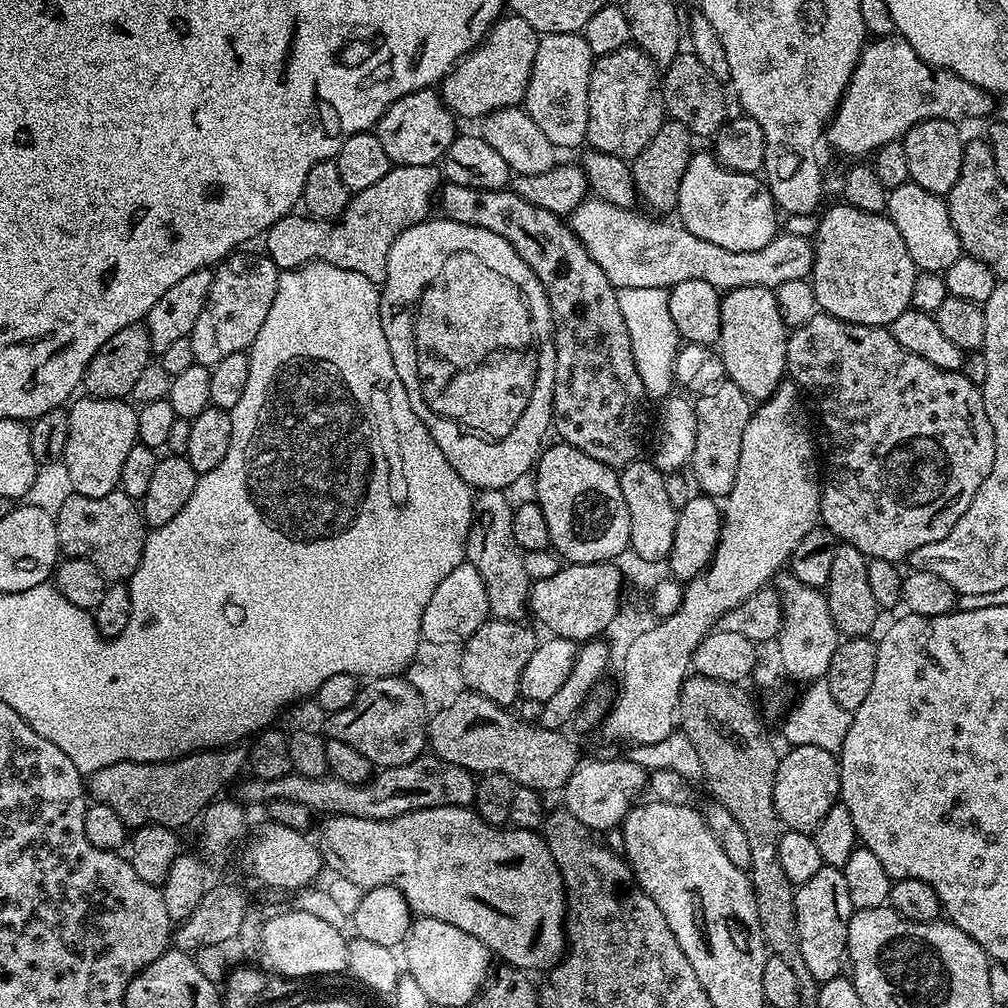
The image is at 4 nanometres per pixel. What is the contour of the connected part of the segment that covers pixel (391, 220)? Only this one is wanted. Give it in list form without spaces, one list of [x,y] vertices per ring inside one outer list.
[[[397,164],[386,174],[386,178],[355,193],[337,220],[313,220],[307,214],[289,214],[274,222],[274,226],[268,228],[262,240],[266,255],[281,270],[300,268],[313,262],[333,264],[354,270],[370,278],[370,282],[378,286],[383,285],[390,246],[396,241],[398,234],[429,219],[431,212],[428,211],[432,208],[432,200],[434,204],[437,199],[441,184],[442,172],[435,164]]]

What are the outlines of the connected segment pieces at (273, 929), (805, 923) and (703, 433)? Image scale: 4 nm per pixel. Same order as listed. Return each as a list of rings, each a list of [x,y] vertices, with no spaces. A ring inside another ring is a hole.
[[[291,910],[280,912],[277,916],[268,916],[264,921],[264,929],[260,936],[263,955],[273,964],[275,971],[283,977],[311,978],[310,976],[328,976],[331,972],[343,973],[348,967],[348,940],[345,933],[327,922],[322,922],[317,915]]]
[[[822,866],[814,878],[796,888],[798,942],[801,943],[803,961],[816,981],[833,980],[845,971],[848,931],[853,911],[850,886],[839,868]]]
[[[725,378],[716,387],[703,393],[694,405],[697,437],[694,438],[694,450],[690,461],[691,479],[703,495],[727,498],[738,474],[738,454],[742,454],[742,430],[746,430],[746,422],[750,422],[752,417],[753,401],[749,400],[742,390],[738,390],[738,386],[734,386],[732,380]]]

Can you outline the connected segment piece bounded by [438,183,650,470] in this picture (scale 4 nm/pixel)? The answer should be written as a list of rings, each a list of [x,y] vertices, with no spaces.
[[[445,183],[438,196],[444,203],[443,215],[466,226],[478,226],[506,238],[510,246],[534,270],[538,282],[546,290],[552,311],[552,337],[556,347],[556,377],[552,395],[552,428],[565,444],[590,454],[607,468],[622,469],[641,459],[650,432],[650,410],[644,405],[646,393],[642,378],[638,378],[638,366],[634,366],[634,354],[630,346],[630,330],[626,330],[626,318],[618,310],[617,288],[602,274],[602,266],[586,254],[579,238],[561,217],[544,210],[511,190],[474,190],[470,186]]]

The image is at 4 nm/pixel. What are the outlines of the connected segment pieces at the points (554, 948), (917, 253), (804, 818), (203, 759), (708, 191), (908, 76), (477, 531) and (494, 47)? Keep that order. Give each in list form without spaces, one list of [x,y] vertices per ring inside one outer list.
[[[471,807],[467,808],[427,808],[417,812],[407,812],[395,816],[392,820],[371,820],[370,818],[354,818],[353,816],[329,816],[323,821],[320,828],[318,847],[323,863],[333,868],[335,875],[342,879],[349,879],[355,886],[363,890],[377,888],[378,886],[392,886],[406,898],[413,913],[417,917],[429,916],[438,918],[438,922],[450,922],[450,926],[458,926],[458,930],[466,930],[466,934],[474,934],[478,942],[485,944],[493,957],[500,956],[505,965],[521,970],[532,968],[551,969],[553,964],[559,962],[566,951],[566,893],[564,880],[560,877],[558,866],[546,846],[543,835],[530,828],[517,828],[515,826],[497,826],[486,823]]]
[[[909,182],[889,191],[886,215],[898,226],[898,234],[902,234],[902,242],[906,242],[906,250],[910,250],[910,258],[919,271],[942,274],[958,262],[962,249],[954,222],[950,222],[945,197],[935,196],[930,190],[922,190],[922,186]]]
[[[798,744],[789,747],[789,752],[786,751],[780,757],[780,765],[775,774],[774,780],[774,806],[778,810],[778,818],[780,819],[781,825],[785,829],[793,832],[806,832],[809,834],[815,833],[816,827],[822,822],[822,818],[826,818],[826,814],[830,814],[830,810],[839,801],[840,798],[840,762],[837,753],[826,750],[822,746],[814,746],[813,744]]]
[[[235,744],[229,748],[185,753],[165,763],[138,763],[133,760],[111,763],[89,775],[86,790],[97,803],[110,806],[127,827],[160,824],[176,830],[192,819],[195,821],[201,810],[221,793],[219,790],[223,784],[228,783],[242,766],[245,767],[247,749],[240,747]]]
[[[693,151],[690,162],[686,166],[686,174],[682,174],[682,186],[678,186],[678,202],[674,209],[679,223],[690,234],[698,238],[706,238],[706,242],[714,242],[714,246],[726,246],[726,250],[762,250],[778,234],[776,228],[776,212],[778,205],[768,189],[767,183],[759,175],[750,172],[735,172],[721,166],[711,151]]]
[[[881,36],[873,39],[861,52],[860,60],[854,66],[854,74],[844,91],[844,97],[840,99],[840,105],[828,121],[826,140],[844,156],[864,158],[875,153],[876,149],[900,140],[915,124],[923,120],[961,122],[960,120],[976,120],[979,116],[991,117],[993,112],[993,93],[974,86],[974,82],[966,82],[966,78],[955,76],[953,72],[947,72],[944,68],[932,67],[922,58],[918,58],[918,54],[914,54],[910,42],[906,42],[903,36]]]
[[[485,488],[475,493],[472,502],[472,521],[468,535],[464,537],[464,554],[467,563],[482,574],[482,582],[486,582],[486,598],[488,599],[489,613],[498,620],[523,621],[524,615],[529,615],[528,595],[532,589],[532,580],[526,574],[524,552],[514,538],[513,501],[508,501],[509,493],[498,488]]]
[[[511,14],[501,15],[480,45],[473,48],[457,64],[453,64],[452,71],[444,77],[438,88],[440,95],[444,98],[444,104],[460,118],[463,116],[483,118],[492,112],[497,112],[500,108],[517,107],[526,94],[530,70],[534,66],[534,54],[538,54],[540,37],[541,33],[536,32],[534,26],[526,22],[526,18]]]

